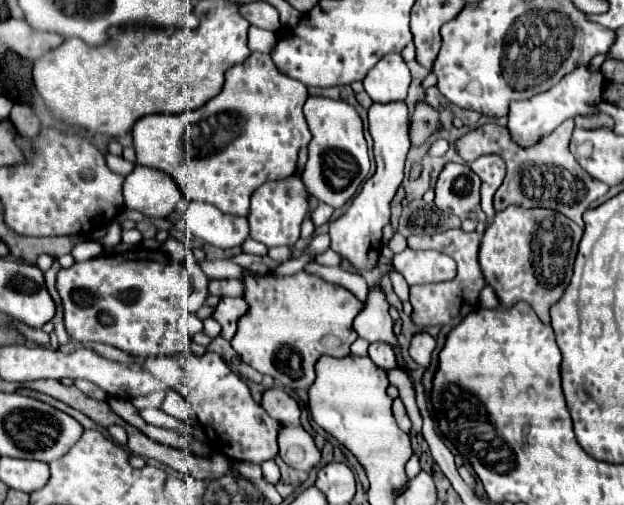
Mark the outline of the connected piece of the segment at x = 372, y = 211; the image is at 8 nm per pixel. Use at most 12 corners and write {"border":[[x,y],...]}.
{"border":[[373,103],[377,161],[347,213],[329,223],[331,249],[371,269],[405,177],[409,109]]}

